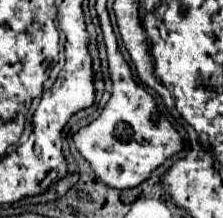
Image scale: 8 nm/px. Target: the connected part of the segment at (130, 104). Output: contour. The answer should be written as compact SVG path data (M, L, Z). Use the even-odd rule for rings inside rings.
M114 31L112 35L104 37L106 53L108 53L108 69L112 79L112 97L106 103L102 115L94 119L86 129L74 133L72 141L80 155L90 163L94 173L100 181L116 189L128 189L140 185L144 179L150 177L152 169L162 165L170 155L182 149L182 139L172 129L172 125L156 109L152 95L138 87L132 79L130 67L118 51ZM112 37L112 39L110 39Z

